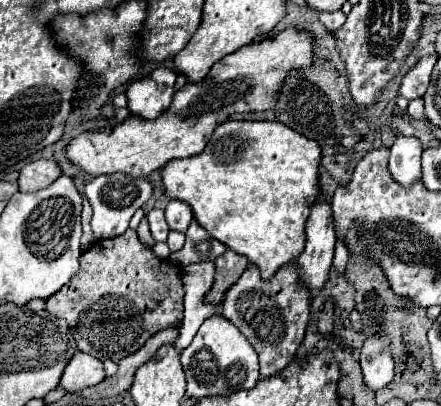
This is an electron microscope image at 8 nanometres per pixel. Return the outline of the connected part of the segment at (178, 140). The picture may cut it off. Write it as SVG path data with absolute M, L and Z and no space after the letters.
M287 28L279 32L273 38L261 38L257 42L251 42L247 46L241 46L237 52L221 58L209 72L209 76L203 82L187 82L183 90L179 90L173 96L173 106L157 120L143 120L139 116L127 118L123 124L117 124L113 130L101 130L101 132L83 132L71 144L67 146L67 156L75 166L87 172L87 176L95 178L101 174L133 174L133 176L149 176L153 170L163 168L167 162L175 158L189 158L195 154L201 154L205 144L209 142L213 130L217 124L223 124L229 114L233 112L265 112L273 110L279 100L279 90L283 82L289 78L291 70L307 70L313 66L313 34L301 28Z

